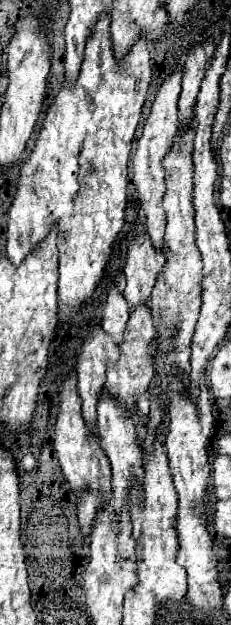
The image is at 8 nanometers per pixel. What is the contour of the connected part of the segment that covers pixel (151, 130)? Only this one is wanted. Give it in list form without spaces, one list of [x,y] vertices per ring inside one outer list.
[[[182,69],[172,71],[164,79],[164,83],[158,89],[156,99],[152,103],[152,111],[150,111],[150,115],[146,119],[144,133],[138,139],[136,155],[132,159],[132,163],[134,163],[134,185],[136,185],[136,193],[138,193],[138,199],[142,201],[142,211],[146,215],[146,231],[148,231],[154,247],[160,249],[160,251],[164,251],[164,227],[166,227],[164,209],[162,209],[162,195],[164,195],[164,167],[162,167],[162,159],[164,159],[164,155],[172,147],[172,141],[178,135],[178,127],[174,127],[174,115],[178,115],[180,81],[182,81]]]

